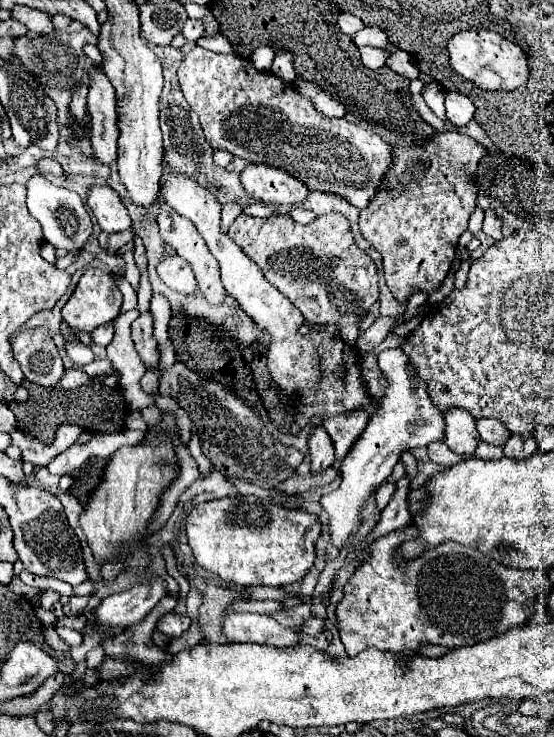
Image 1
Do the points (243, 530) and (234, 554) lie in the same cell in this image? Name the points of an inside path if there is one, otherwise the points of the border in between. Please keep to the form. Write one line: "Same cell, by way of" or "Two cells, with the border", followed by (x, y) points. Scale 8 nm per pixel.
Same cell, by way of (232, 550)

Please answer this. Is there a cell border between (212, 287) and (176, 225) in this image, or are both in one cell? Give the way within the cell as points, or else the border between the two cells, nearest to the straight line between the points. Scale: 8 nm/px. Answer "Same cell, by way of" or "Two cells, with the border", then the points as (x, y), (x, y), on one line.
Same cell, by way of (215, 284), (209, 279)

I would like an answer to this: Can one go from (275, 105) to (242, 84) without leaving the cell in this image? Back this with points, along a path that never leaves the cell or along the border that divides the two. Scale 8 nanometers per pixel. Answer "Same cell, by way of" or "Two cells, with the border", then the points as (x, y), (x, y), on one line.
Same cell, by way of (258, 95)

